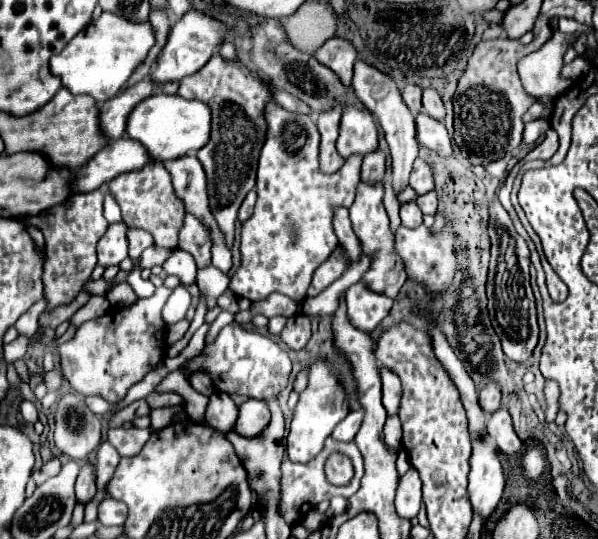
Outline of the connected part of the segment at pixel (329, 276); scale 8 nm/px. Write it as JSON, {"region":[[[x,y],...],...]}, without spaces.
{"region":[[[334,250],[332,256],[314,272],[314,278],[312,278],[312,284],[308,288],[307,296],[314,297],[320,294],[328,284],[332,284],[334,280],[338,280],[342,276],[346,266],[348,266],[348,262],[340,254],[340,250]]]}

